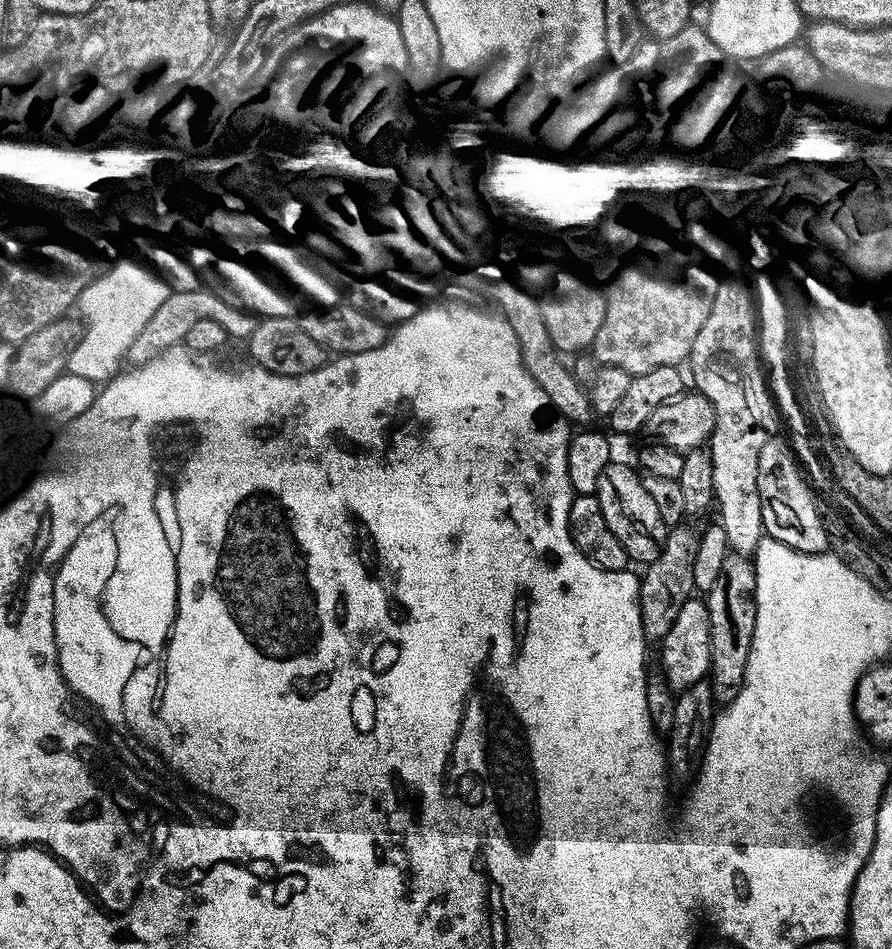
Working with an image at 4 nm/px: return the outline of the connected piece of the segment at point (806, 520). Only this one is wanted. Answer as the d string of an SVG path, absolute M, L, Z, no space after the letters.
M773 438L766 442L758 468L758 490L764 531L769 536L785 543L788 548L798 552L828 552L830 532L820 521L816 500L808 489L809 481L790 447L789 441Z

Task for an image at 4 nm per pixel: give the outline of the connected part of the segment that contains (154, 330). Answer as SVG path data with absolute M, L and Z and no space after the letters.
M201 286L194 290L182 290L181 292L172 290L170 292L166 302L163 302L162 306L159 306L158 310L151 315L150 322L142 327L138 338L130 345L126 360L128 364L133 364L133 369L139 370L151 364L152 361L161 359L165 354L179 349L184 344L186 334L190 334L190 329L197 322L219 322L222 330L226 330L229 341L248 341L250 334L254 334L257 317L239 303L231 304L226 297L219 296L216 292L207 292L206 288Z

